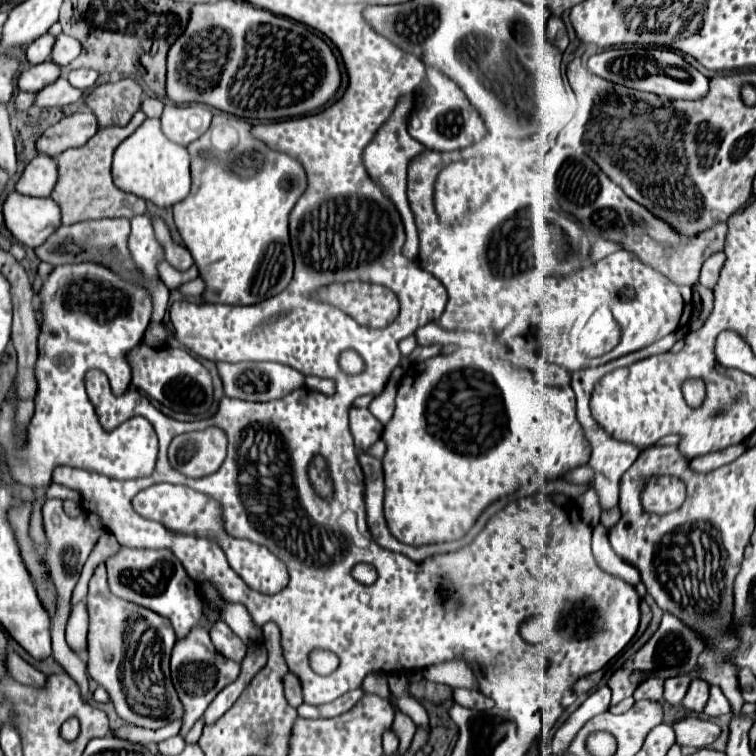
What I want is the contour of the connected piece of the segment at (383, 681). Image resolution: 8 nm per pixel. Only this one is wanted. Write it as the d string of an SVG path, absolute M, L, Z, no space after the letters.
M370 673L364 678L361 688L367 694L376 694L385 699L391 697L386 674Z

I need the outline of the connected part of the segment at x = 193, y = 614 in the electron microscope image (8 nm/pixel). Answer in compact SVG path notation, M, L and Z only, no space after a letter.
M119 547L119 551L105 561L105 565L111 593L167 617L179 639L185 637L193 625L203 623L203 603L197 595L197 585L193 579L189 579L171 549Z

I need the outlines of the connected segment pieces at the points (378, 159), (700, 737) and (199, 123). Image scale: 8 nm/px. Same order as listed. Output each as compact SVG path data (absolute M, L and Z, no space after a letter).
M419 93L417 95L405 95L399 99L395 111L391 113L391 117L383 123L381 131L375 133L373 141L369 143L369 147L365 147L365 155L363 155L363 163L365 169L369 173L369 177L373 181L377 181L377 185L383 189L383 193L391 199L391 203L395 205L395 209L399 211L401 219L403 219L403 227L405 227L405 245L403 245L403 255L409 259L417 257L417 245L419 245L419 237L417 237L417 227L415 227L415 219L413 213L409 209L409 201L407 201L407 165L409 161L419 155L423 151L423 145L419 145L409 133L407 133L407 117L409 113L413 113L419 105Z
M689 715L675 721L673 729L677 735L677 745L689 745L689 747L707 747L721 733L721 729L715 723L711 723L709 719L705 721L699 715Z
M167 103L161 115L161 129L167 139L181 145L189 145L209 129L211 117L213 117L211 109L201 103L191 105Z

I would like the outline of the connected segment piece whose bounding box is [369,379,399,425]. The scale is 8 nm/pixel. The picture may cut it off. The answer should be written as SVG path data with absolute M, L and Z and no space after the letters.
M389 381L385 385L385 389L369 403L369 411L385 425L391 415L393 415L393 409L395 409L395 395L397 395L397 387L399 387L399 381Z

